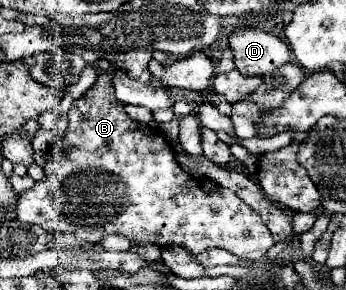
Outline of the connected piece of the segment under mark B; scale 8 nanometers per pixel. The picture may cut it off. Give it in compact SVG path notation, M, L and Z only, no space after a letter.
M116 71L100 73L96 83L70 107L64 149L58 157L50 159L44 165L46 179L38 181L32 189L20 193L18 221L40 225L46 231L74 233L76 237L94 243L98 243L102 237L110 233L120 233L138 245L140 243L158 243L160 247L180 245L194 255L206 249L220 247L242 259L250 261L262 259L264 253L274 245L274 239L264 221L260 219L260 215L254 213L230 189L218 187L216 191L204 191L202 185L180 167L170 147L170 141L162 133L126 115L124 103L120 103L112 95L112 77L116 77Z

